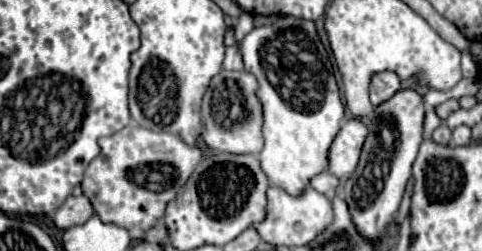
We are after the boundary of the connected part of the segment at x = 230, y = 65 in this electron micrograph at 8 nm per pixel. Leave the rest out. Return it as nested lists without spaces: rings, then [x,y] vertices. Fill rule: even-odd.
[[[236,46],[226,48],[226,56],[224,56],[224,70],[244,70],[244,62],[242,62],[242,54]]]

